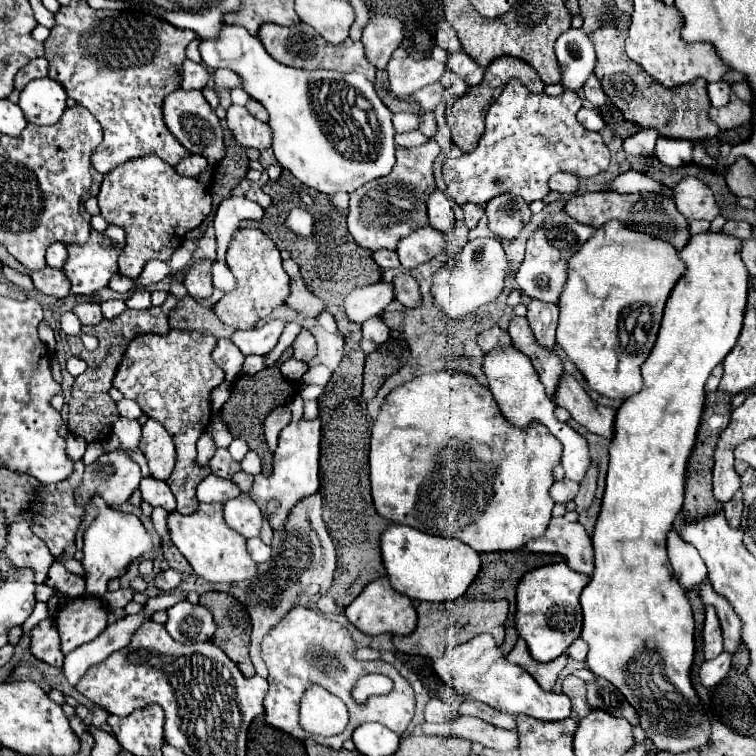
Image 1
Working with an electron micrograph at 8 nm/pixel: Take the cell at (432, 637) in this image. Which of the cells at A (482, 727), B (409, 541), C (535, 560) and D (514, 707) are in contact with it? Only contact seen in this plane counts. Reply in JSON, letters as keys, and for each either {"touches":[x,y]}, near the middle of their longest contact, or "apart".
{"A":"apart","B":{"touches":[438,602]},"C":{"touches":[495,600]},"D":{"touches":[468,641]}}

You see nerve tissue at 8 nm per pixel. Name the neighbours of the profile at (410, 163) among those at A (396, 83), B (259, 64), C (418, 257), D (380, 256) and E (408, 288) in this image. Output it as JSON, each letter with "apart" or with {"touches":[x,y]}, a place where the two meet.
{"A":"apart","B":{"touches":[379,177]},"C":{"touches":[409,234]},"D":{"touches":[385,249]},"E":"apart"}

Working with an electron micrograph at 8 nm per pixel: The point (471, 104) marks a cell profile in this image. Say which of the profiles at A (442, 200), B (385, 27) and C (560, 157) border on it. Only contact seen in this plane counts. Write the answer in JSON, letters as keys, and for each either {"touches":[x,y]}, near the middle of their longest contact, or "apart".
{"A":"apart","B":"apart","C":{"touches":[494,101]}}

